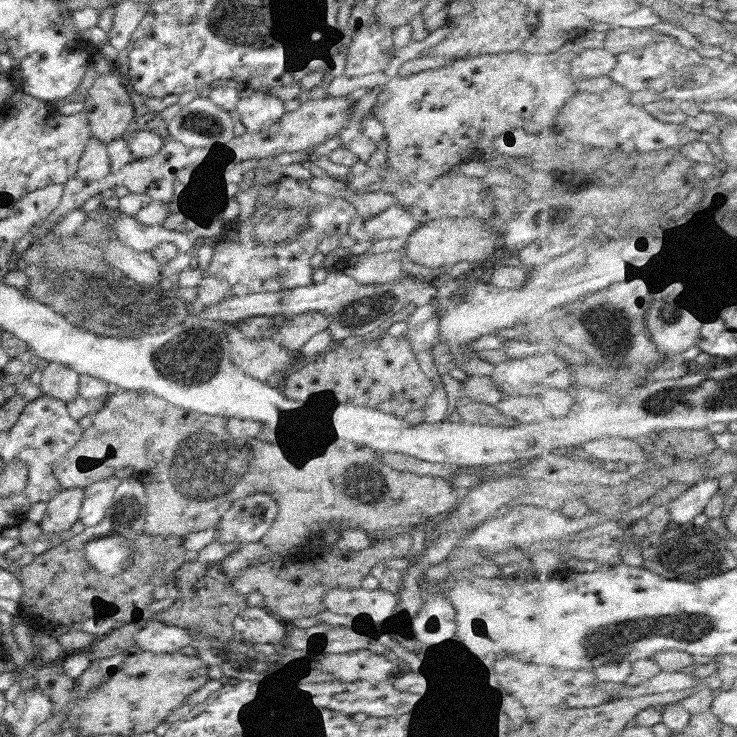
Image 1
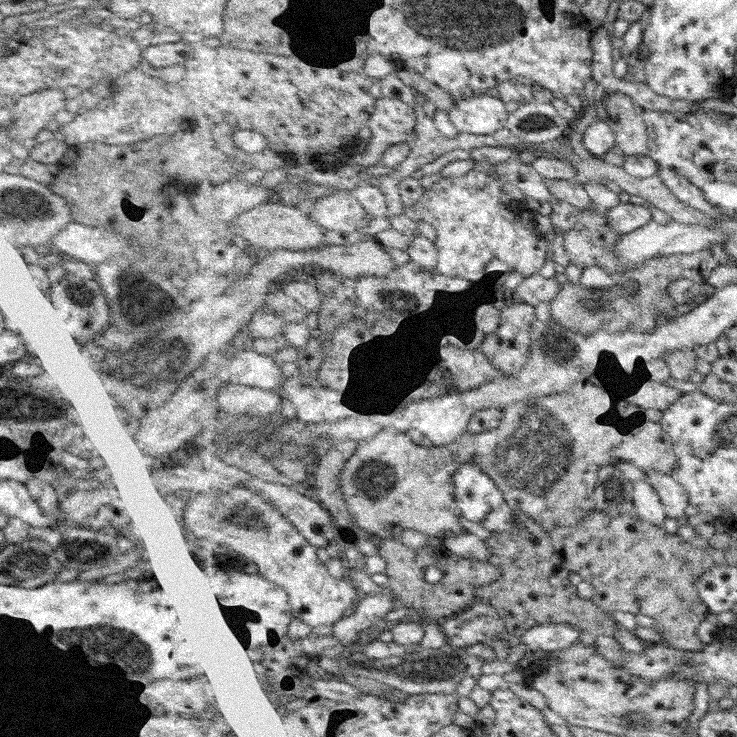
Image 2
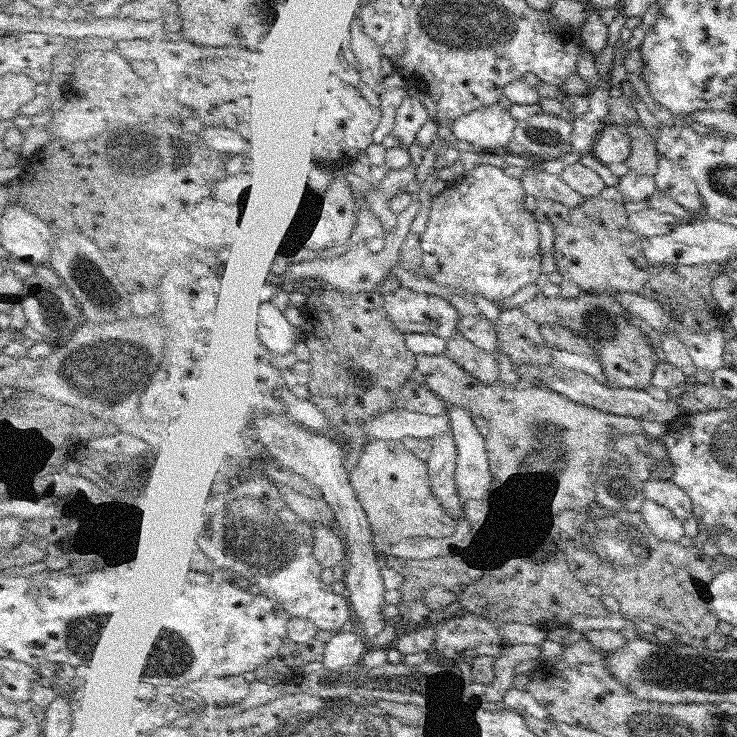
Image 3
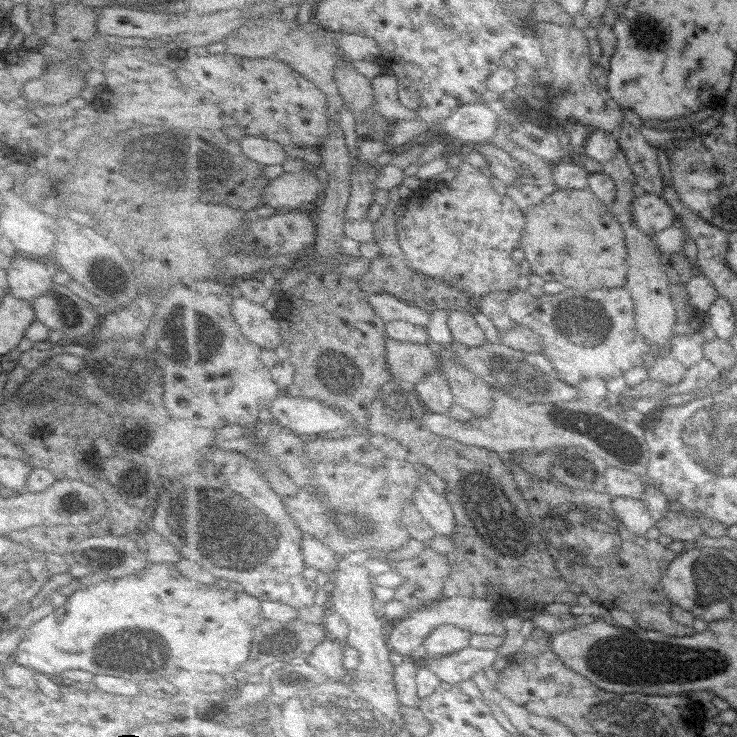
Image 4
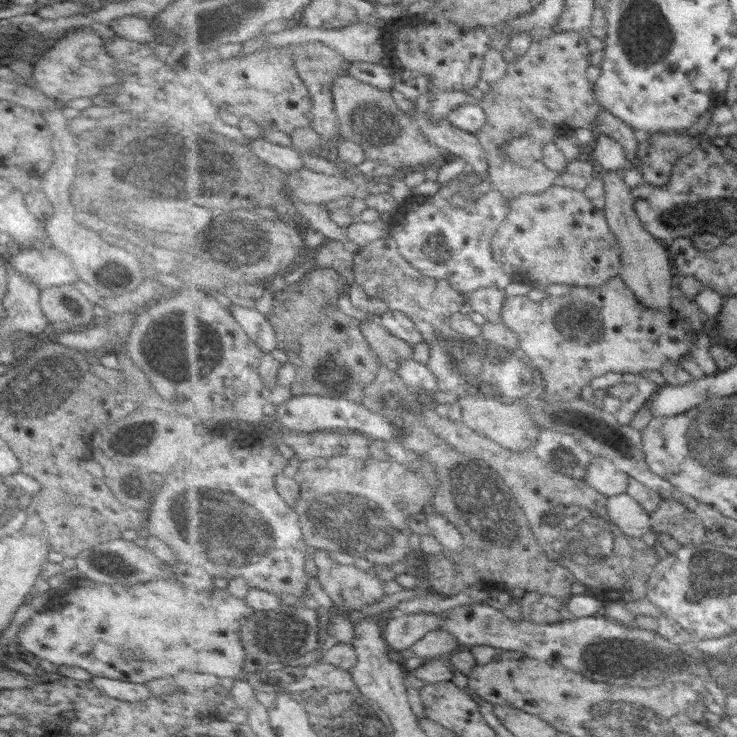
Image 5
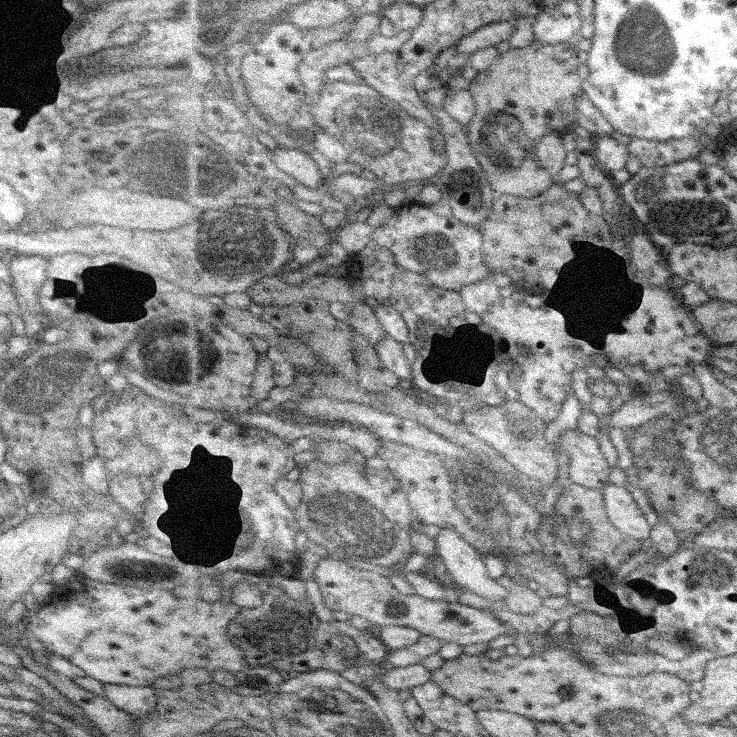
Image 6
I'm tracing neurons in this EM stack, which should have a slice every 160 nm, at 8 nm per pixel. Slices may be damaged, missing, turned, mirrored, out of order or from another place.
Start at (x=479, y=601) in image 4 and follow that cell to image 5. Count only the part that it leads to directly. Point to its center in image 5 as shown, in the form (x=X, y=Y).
(x=403, y=632)

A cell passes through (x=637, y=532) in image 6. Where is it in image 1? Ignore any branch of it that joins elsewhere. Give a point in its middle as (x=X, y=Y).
(x=96, y=496)

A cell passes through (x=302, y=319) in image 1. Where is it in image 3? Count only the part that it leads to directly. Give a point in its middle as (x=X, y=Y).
(x=480, y=363)

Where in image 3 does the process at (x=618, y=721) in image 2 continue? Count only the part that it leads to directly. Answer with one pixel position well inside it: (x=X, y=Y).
(x=580, y=692)

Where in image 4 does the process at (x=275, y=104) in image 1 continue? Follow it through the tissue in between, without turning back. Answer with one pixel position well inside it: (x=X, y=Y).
(x=474, y=124)

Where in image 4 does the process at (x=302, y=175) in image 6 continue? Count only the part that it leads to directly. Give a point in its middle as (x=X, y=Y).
(x=265, y=151)

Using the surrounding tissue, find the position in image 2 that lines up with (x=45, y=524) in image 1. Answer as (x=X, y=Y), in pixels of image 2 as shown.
(x=700, y=518)

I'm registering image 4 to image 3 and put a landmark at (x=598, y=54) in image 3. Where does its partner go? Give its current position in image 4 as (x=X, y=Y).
(x=580, y=49)

